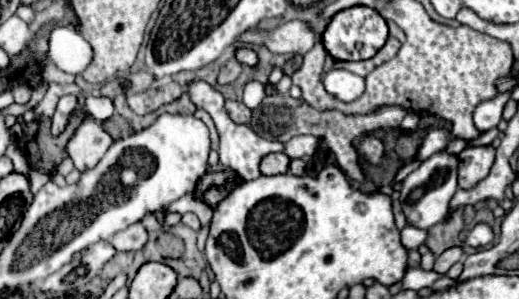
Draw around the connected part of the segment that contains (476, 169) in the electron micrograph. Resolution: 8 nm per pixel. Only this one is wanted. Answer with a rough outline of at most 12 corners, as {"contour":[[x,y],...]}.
{"contour":[[478,145],[460,153],[458,185],[474,187],[490,173],[496,149]]}

